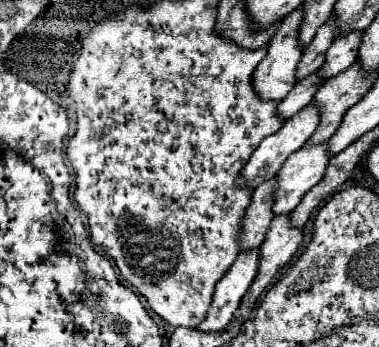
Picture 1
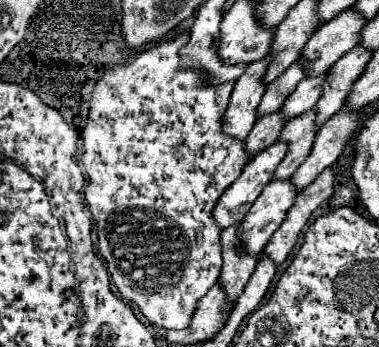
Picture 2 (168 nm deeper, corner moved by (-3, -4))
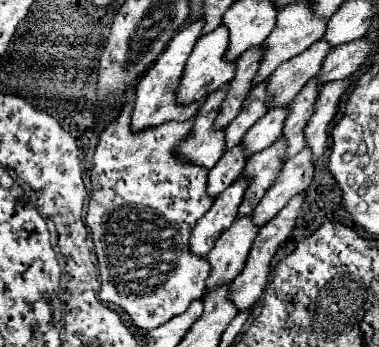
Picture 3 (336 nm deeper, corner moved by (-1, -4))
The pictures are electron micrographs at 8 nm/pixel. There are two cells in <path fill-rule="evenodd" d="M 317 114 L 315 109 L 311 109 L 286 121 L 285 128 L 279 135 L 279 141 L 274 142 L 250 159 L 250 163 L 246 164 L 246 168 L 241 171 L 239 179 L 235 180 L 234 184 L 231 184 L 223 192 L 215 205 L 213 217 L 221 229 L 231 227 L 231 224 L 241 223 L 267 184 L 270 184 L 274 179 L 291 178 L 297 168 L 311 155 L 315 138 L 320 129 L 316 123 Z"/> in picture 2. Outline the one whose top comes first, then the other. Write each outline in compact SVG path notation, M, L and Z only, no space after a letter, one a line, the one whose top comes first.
M315 109L307 110L302 115L286 121L285 128L279 135L279 141L287 141L289 150L286 158L279 164L274 172L274 179L287 179L311 155L315 138L319 132L317 112Z
M277 141L250 159L250 163L246 164L246 168L243 168L241 171L239 179L235 180L234 184L231 184L231 186L223 192L221 198L219 198L215 205L213 217L215 217L216 224L219 224L221 229L231 227L231 224L241 223L243 217L247 215L252 204L254 204L259 194L263 191L263 188L274 180L274 172L279 164L286 158L288 150L289 143L287 141Z

